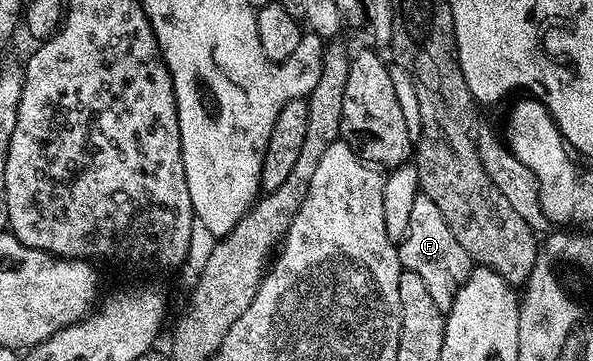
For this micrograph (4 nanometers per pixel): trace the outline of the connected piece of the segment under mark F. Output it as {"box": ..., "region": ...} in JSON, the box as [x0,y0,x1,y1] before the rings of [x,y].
{"box":[397,194,475,302],"region":[[[423,194],[417,195],[411,205],[411,218],[407,221],[405,235],[397,244],[397,257],[401,260],[404,271],[419,274],[419,278],[429,284],[431,294],[439,302],[452,301],[453,293],[475,267],[467,250],[463,250],[463,246],[455,242],[455,234],[451,234],[447,222],[443,222],[439,206],[435,206],[435,202],[431,202],[431,198]]]}

